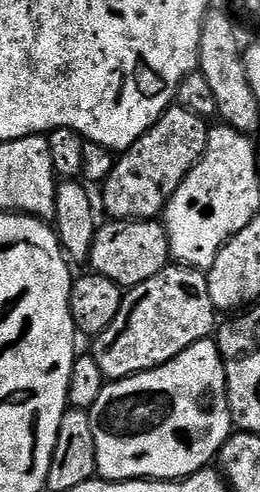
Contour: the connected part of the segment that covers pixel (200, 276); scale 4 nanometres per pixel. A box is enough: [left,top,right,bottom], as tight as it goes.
[90,265,218,380]

